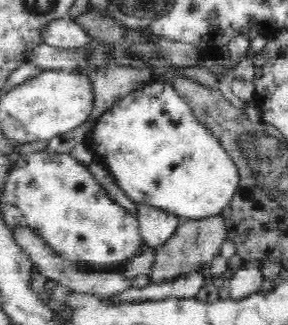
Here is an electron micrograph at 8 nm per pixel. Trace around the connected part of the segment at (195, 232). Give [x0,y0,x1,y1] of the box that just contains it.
[148,214,227,284]

